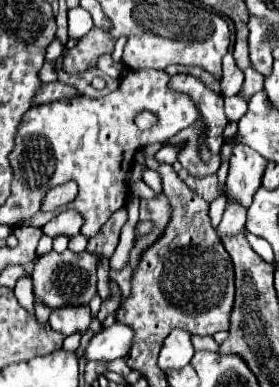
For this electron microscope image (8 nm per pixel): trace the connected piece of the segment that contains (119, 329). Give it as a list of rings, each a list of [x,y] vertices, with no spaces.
[[[113,323],[111,327],[95,333],[85,349],[87,359],[97,361],[113,361],[125,357],[133,345],[133,329],[123,323]]]

